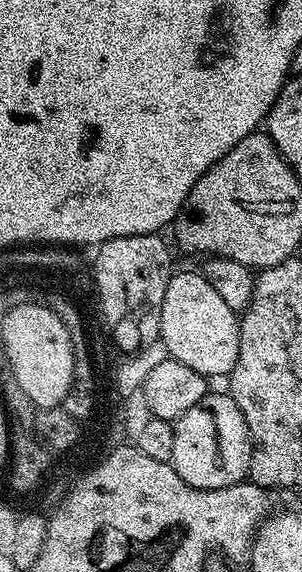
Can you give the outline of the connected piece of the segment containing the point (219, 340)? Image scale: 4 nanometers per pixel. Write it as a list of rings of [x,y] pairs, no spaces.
[[[176,271],[165,290],[165,302],[161,302],[159,340],[167,347],[166,355],[185,362],[189,370],[197,370],[197,374],[208,378],[226,377],[237,362],[239,321],[237,313],[198,271]]]

